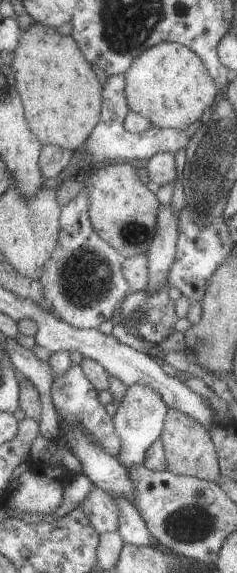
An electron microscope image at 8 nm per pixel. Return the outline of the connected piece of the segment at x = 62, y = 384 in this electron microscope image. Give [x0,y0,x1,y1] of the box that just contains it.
[52,364,123,456]

